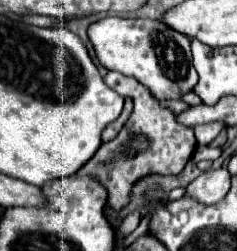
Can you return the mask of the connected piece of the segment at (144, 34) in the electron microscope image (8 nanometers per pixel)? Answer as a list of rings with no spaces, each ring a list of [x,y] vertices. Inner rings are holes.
[[[110,16],[92,24],[88,36],[94,50],[98,50],[98,60],[104,68],[136,78],[150,88],[158,100],[178,100],[192,92],[198,82],[190,54],[190,38],[170,30],[160,20],[124,20]]]

